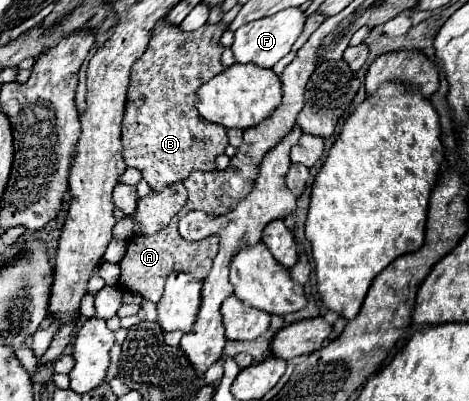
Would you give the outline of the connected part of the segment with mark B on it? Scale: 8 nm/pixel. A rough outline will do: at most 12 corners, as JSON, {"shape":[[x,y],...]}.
{"shape":[[161,19],[131,67],[123,161],[151,191],[213,171],[227,129],[195,109],[223,23]]}

